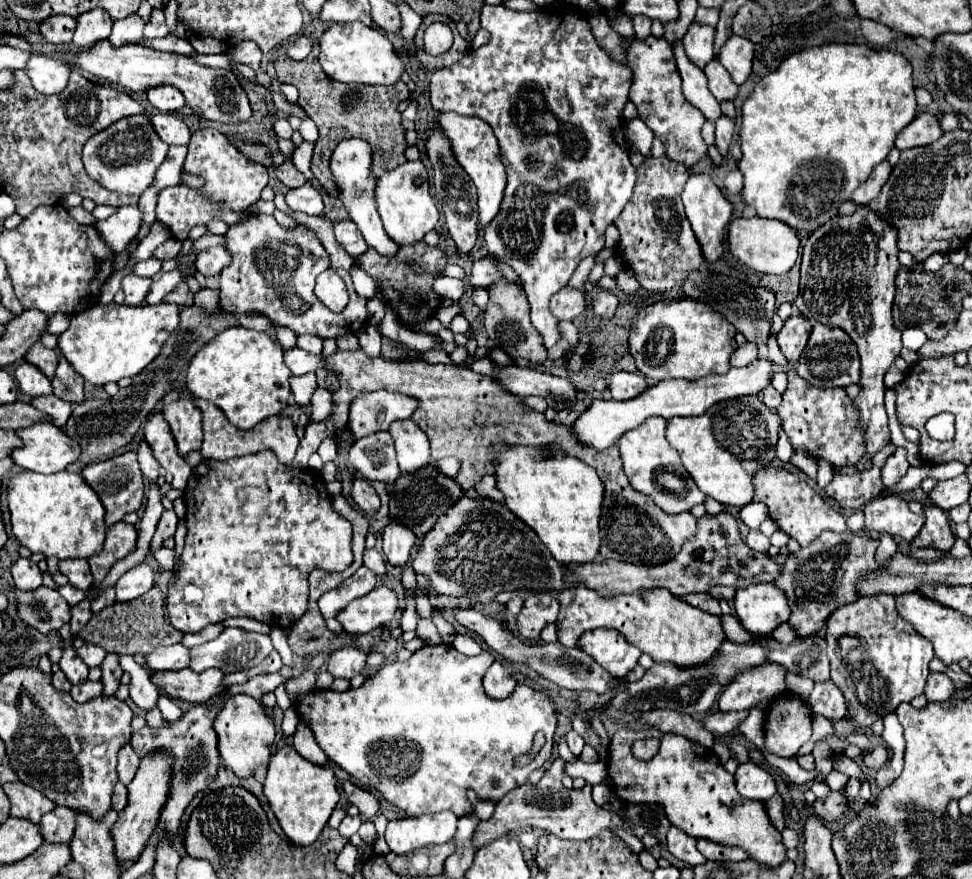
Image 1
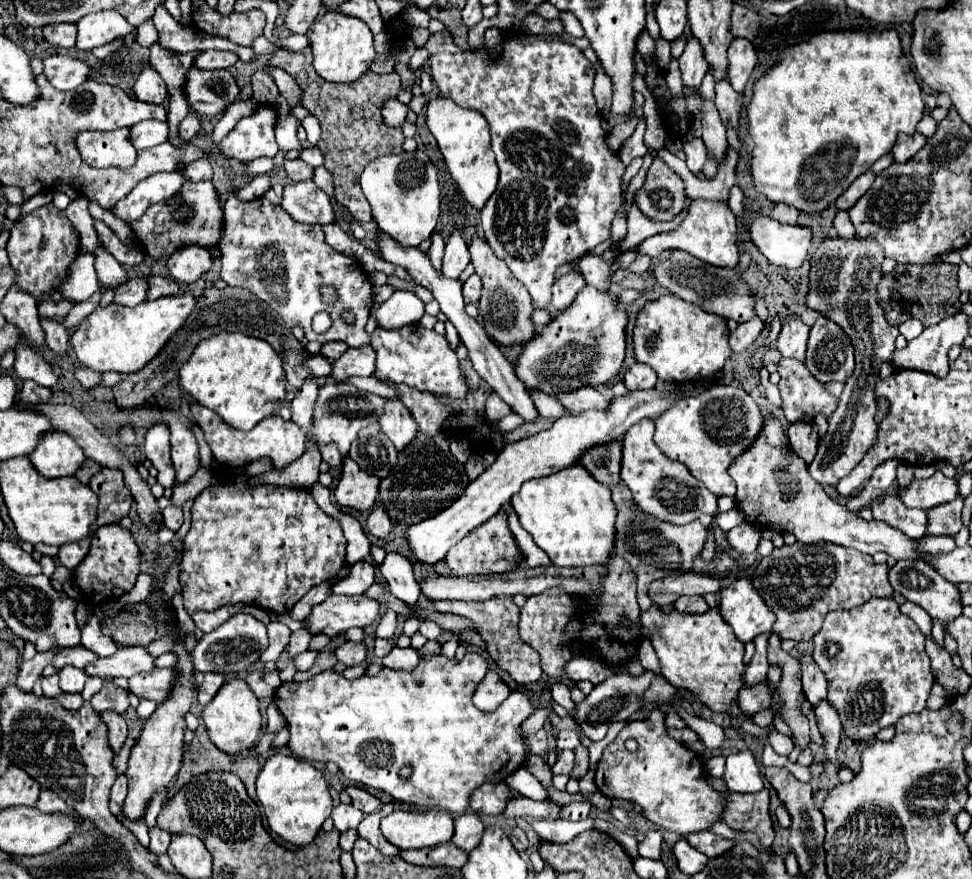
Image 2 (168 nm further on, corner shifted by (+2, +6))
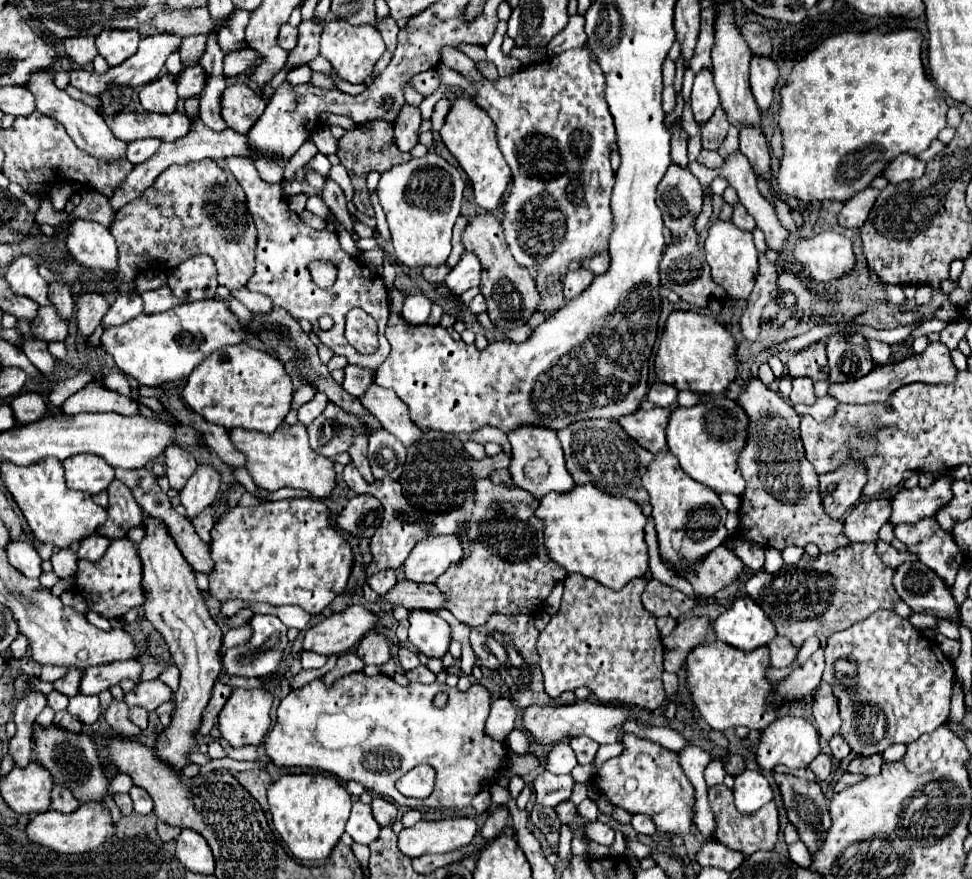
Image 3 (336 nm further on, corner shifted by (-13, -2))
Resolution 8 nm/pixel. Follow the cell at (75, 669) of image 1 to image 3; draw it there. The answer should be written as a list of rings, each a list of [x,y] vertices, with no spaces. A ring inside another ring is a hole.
[[[72,696],[68,712],[76,716],[82,724],[94,724],[100,718],[100,700],[98,696]]]

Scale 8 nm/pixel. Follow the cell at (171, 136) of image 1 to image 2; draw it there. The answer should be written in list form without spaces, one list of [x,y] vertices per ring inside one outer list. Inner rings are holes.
[[[145,120],[131,128],[131,140],[137,150],[145,150],[169,140],[169,124],[161,120]]]

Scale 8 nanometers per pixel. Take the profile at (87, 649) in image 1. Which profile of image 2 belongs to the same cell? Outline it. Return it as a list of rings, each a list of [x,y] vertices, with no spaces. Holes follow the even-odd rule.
[[[71,646],[71,648],[63,648],[59,654],[57,654],[57,658],[53,660],[53,666],[57,668],[57,670],[61,670],[63,666],[75,666],[75,668],[85,668],[85,666],[89,666],[89,664],[93,664],[93,662],[97,662],[97,654],[95,652],[91,652],[91,650],[87,650],[85,646]]]

